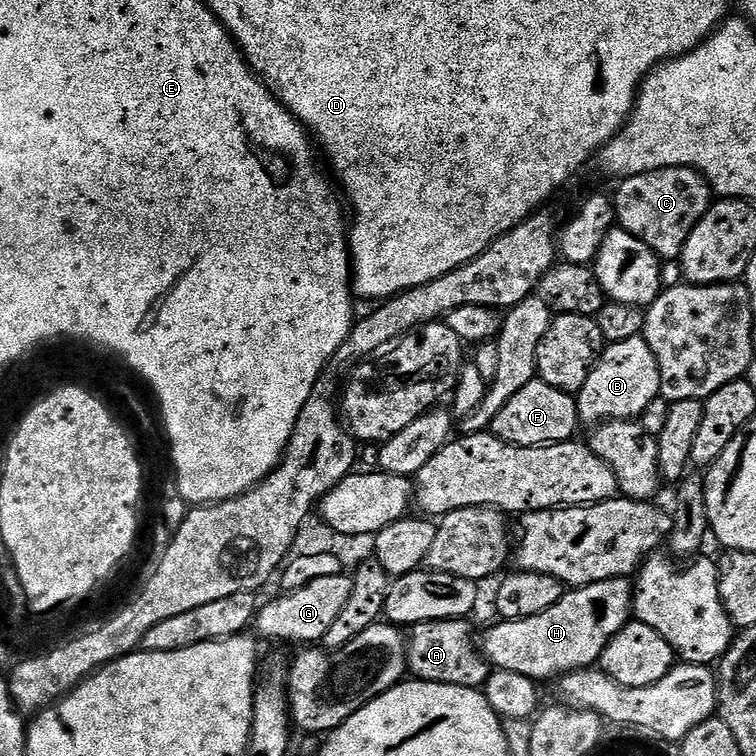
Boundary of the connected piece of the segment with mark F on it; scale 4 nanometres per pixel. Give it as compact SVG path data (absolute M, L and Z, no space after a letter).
M539 378L531 380L494 418L491 431L500 440L517 444L519 448L543 448L546 444L562 444L573 439L576 428L581 427L573 393L563 392Z

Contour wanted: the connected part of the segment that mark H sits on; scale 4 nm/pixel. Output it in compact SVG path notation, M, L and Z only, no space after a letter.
M623 576L565 591L564 597L542 614L496 622L484 640L482 636L482 651L493 669L514 670L514 674L526 674L537 682L593 667L614 634L630 623L633 591L633 581Z

